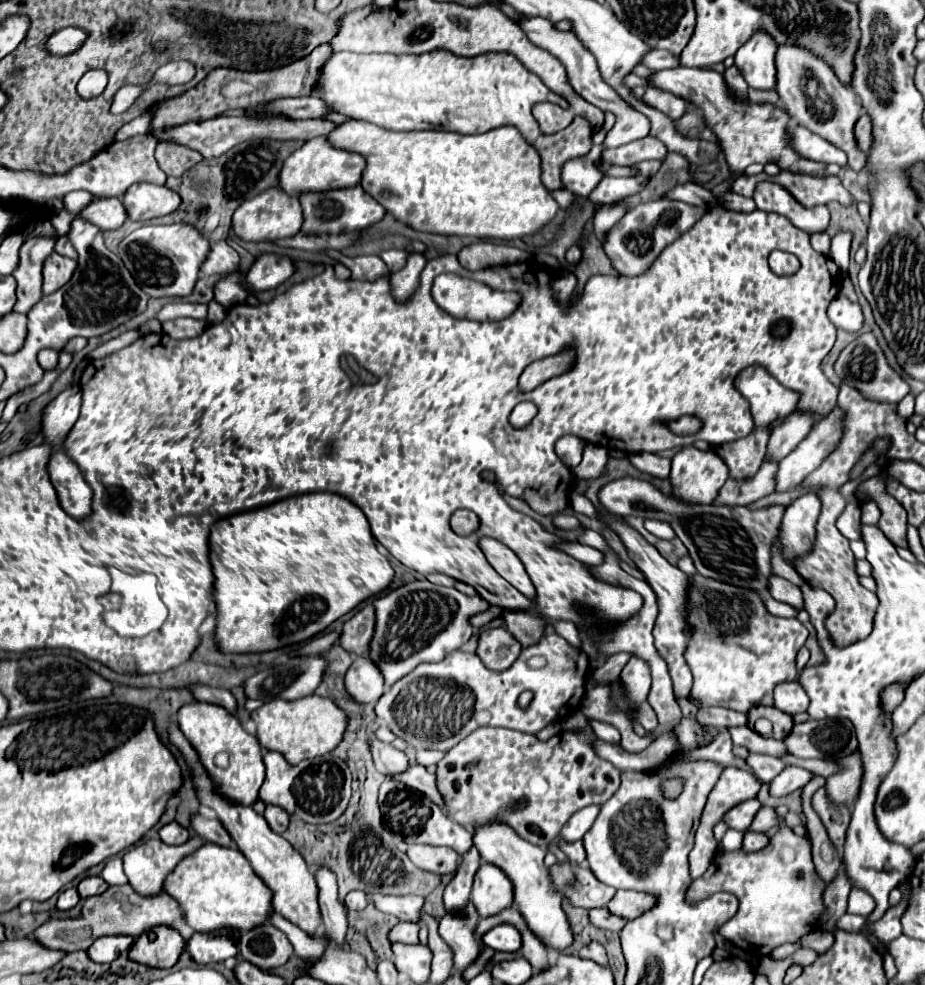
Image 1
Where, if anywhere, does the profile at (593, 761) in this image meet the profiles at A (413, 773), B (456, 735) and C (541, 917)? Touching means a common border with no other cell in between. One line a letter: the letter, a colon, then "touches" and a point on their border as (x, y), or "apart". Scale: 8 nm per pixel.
A: touches (441, 793)
B: touches (512, 729)
C: touches (512, 828)

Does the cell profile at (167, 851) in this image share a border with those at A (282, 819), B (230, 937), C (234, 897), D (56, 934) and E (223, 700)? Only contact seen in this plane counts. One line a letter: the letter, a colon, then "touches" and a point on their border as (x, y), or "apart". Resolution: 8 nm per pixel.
A: apart
B: apart
C: touches (181, 861)
D: touches (143, 894)
E: apart

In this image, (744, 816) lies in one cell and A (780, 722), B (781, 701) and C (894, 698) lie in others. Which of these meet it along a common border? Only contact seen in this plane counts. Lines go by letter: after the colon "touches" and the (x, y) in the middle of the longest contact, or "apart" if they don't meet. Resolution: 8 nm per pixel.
A: apart
B: apart
C: apart

